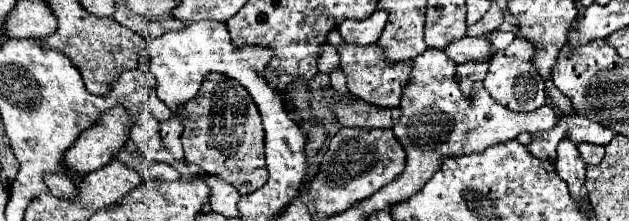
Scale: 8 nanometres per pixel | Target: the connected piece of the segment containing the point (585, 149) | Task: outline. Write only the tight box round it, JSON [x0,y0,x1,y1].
[578,143,604,165]

